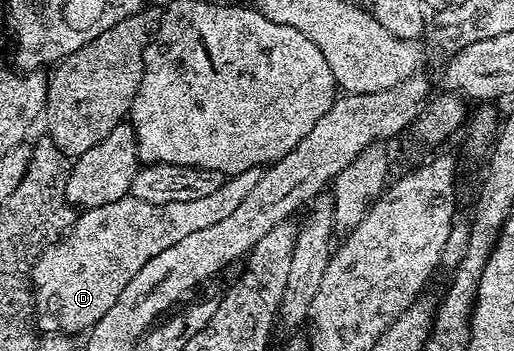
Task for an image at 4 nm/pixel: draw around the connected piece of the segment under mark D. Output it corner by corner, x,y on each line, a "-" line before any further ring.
251,169
242,171
233,177
225,177
222,187
206,195
203,199
193,199
186,203
142,203
142,199
131,195
118,199
118,203
106,203
106,207
94,207
85,209
84,221
76,225
76,233
64,241
64,245
58,245
48,250
43,259
36,259
32,265
32,288
34,290
34,325
37,330
53,330
55,333
60,329
72,329
77,335
83,334
114,307
118,295
126,288
126,283
159,255
166,251
166,247
179,243
186,235
194,231
205,229
214,223
219,223
225,217
235,211
242,204
242,199
254,191
258,179
262,179
264,169

